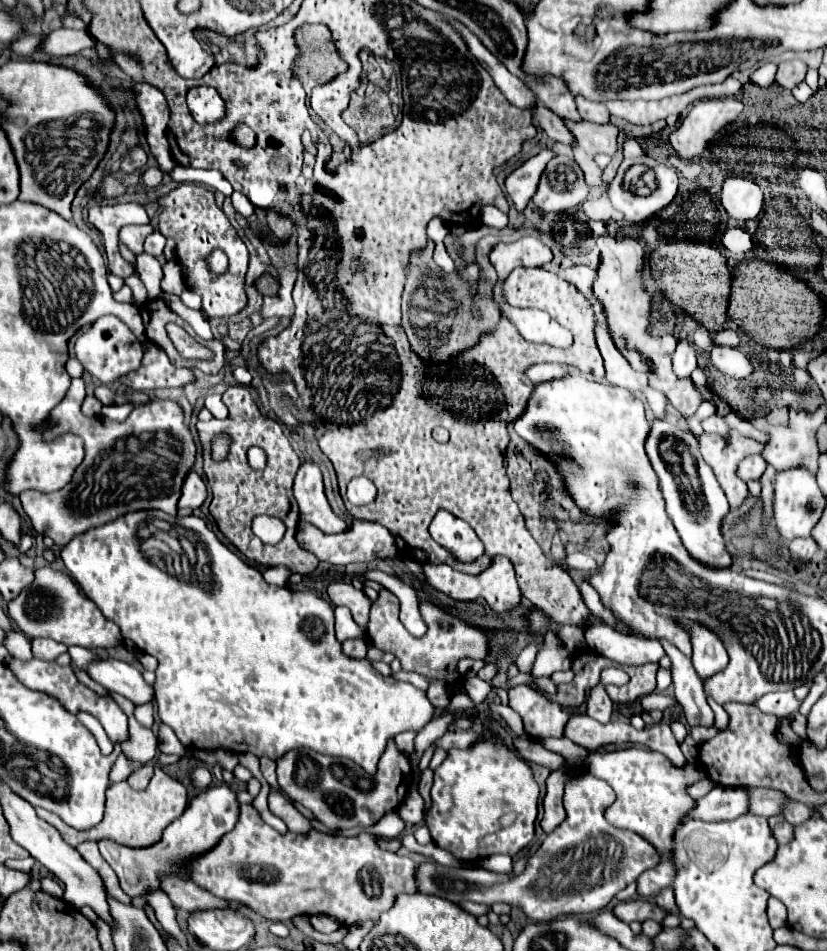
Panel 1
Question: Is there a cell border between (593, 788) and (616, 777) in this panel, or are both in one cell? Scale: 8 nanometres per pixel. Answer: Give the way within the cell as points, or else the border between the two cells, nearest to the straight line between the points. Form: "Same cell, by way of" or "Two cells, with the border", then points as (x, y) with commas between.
Two cells, with the border (583, 769), (596, 778), (605, 780), (614, 789), (617, 798), (605, 811), (606, 820), (616, 828), (632, 831)

